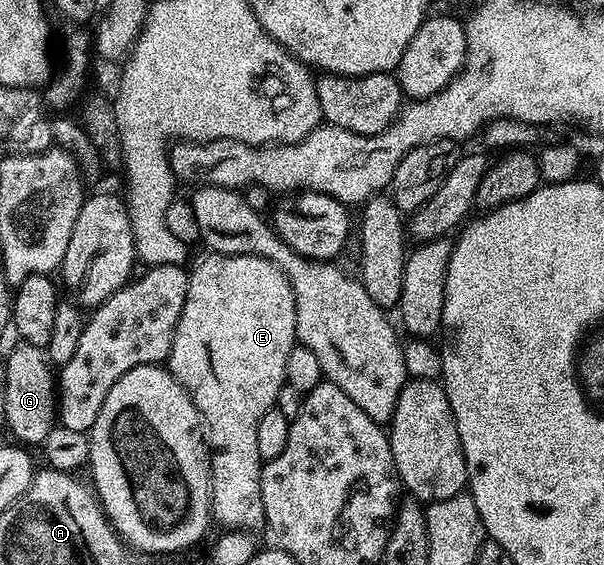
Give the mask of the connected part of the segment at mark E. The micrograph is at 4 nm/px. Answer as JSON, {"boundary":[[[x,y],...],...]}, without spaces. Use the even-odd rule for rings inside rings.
{"boundary":[[[206,255],[195,269],[189,270],[190,282],[188,283],[188,295],[184,303],[184,311],[180,311],[180,319],[176,323],[174,342],[170,348],[168,368],[171,375],[186,388],[191,399],[196,403],[198,412],[202,414],[205,432],[208,434],[208,445],[212,450],[210,454],[210,511],[215,522],[218,521],[227,530],[241,529],[243,531],[255,531],[266,525],[264,515],[264,503],[260,495],[260,479],[262,478],[263,460],[256,444],[256,426],[260,419],[270,409],[275,408],[280,395],[280,387],[286,384],[286,364],[288,355],[293,351],[296,344],[296,299],[292,287],[288,283],[286,273],[280,271],[272,261],[266,257],[232,257],[229,255]]]}

